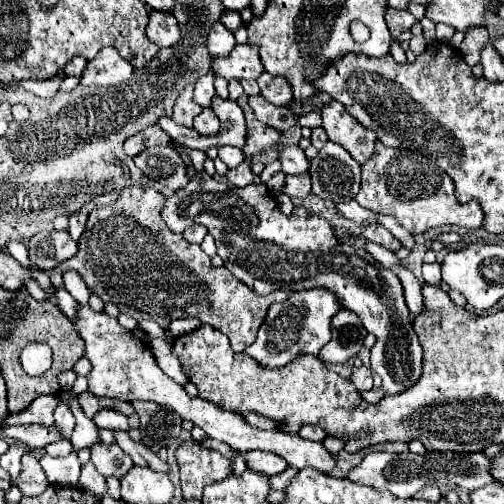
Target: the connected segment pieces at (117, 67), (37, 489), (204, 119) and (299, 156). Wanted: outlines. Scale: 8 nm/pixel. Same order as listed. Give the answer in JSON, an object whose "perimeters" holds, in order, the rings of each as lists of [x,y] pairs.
{"perimeters":[[[[105,47],[97,53],[95,59],[87,63],[85,73],[81,75],[81,85],[101,85],[111,87],[127,81],[133,73],[133,67],[127,59],[119,55],[117,49]]],[[[27,453],[23,459],[21,459],[21,475],[17,477],[17,481],[13,483],[15,487],[19,487],[19,491],[25,496],[37,496],[41,495],[47,485],[47,477],[39,465],[39,461]]],[[[211,107],[203,109],[203,113],[195,119],[193,129],[195,129],[199,135],[217,135],[217,133],[219,133],[219,121],[217,121],[217,115],[213,113]]],[[[281,145],[279,147],[279,163],[281,171],[287,175],[299,175],[309,169],[309,161],[303,153],[303,149],[297,145]]]]}

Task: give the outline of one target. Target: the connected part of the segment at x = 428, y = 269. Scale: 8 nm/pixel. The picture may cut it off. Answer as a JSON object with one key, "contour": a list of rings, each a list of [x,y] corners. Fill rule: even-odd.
{"contour":[[[423,263],[423,279],[431,285],[441,281],[441,265],[439,263]]]}

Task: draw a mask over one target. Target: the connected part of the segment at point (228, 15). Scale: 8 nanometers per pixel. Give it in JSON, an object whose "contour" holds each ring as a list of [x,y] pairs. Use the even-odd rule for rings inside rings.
{"contour":[[[225,11],[219,21],[221,21],[229,31],[237,31],[237,27],[243,23],[243,21],[241,21],[241,15],[239,15],[239,13],[233,13],[233,11]]]}

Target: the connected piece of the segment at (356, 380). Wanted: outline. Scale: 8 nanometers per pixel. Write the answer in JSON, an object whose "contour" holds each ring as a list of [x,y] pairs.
{"contour":[[[367,367],[353,369],[351,381],[353,381],[353,385],[357,387],[357,391],[369,391],[369,389],[373,387],[373,377],[371,377],[371,371],[369,371]]]}

